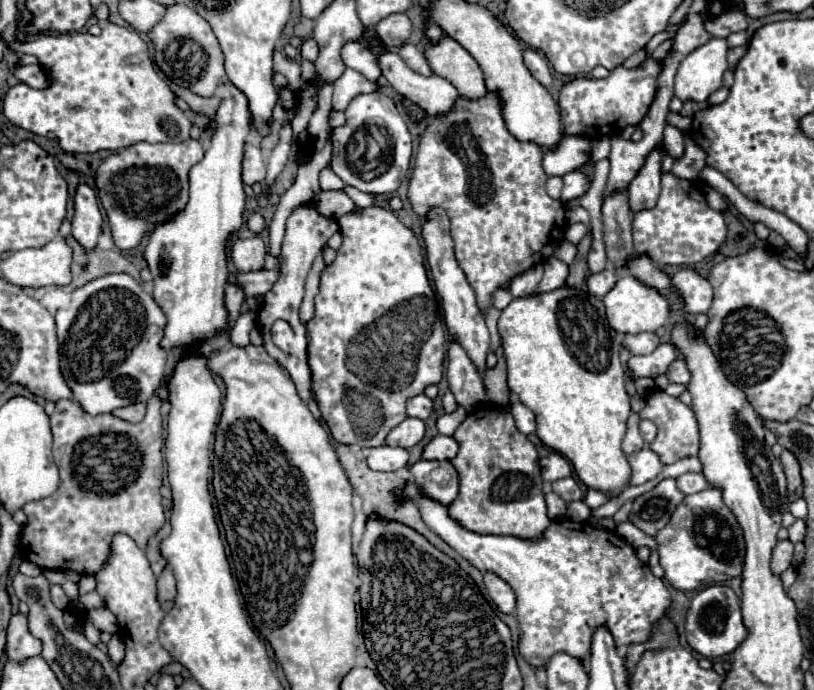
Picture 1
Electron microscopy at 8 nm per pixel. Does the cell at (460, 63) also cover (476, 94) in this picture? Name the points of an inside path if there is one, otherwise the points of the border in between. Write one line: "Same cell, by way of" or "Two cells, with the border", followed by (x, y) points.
Same cell, by way of (462, 80)

